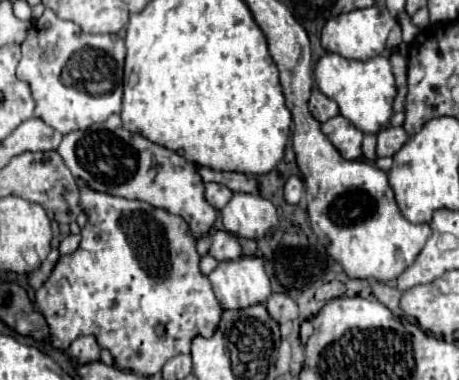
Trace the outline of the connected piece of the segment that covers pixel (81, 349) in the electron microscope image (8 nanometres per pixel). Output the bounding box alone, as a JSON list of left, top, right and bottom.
[69,336,99,364]

